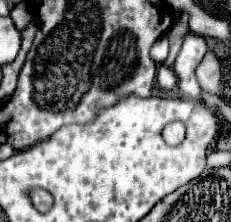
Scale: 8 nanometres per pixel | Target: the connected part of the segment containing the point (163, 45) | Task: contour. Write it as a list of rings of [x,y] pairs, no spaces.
[[[162,36],[162,38],[152,46],[152,50],[150,50],[150,58],[152,58],[154,62],[162,64],[162,62],[166,60],[166,56],[168,56],[168,38]]]

